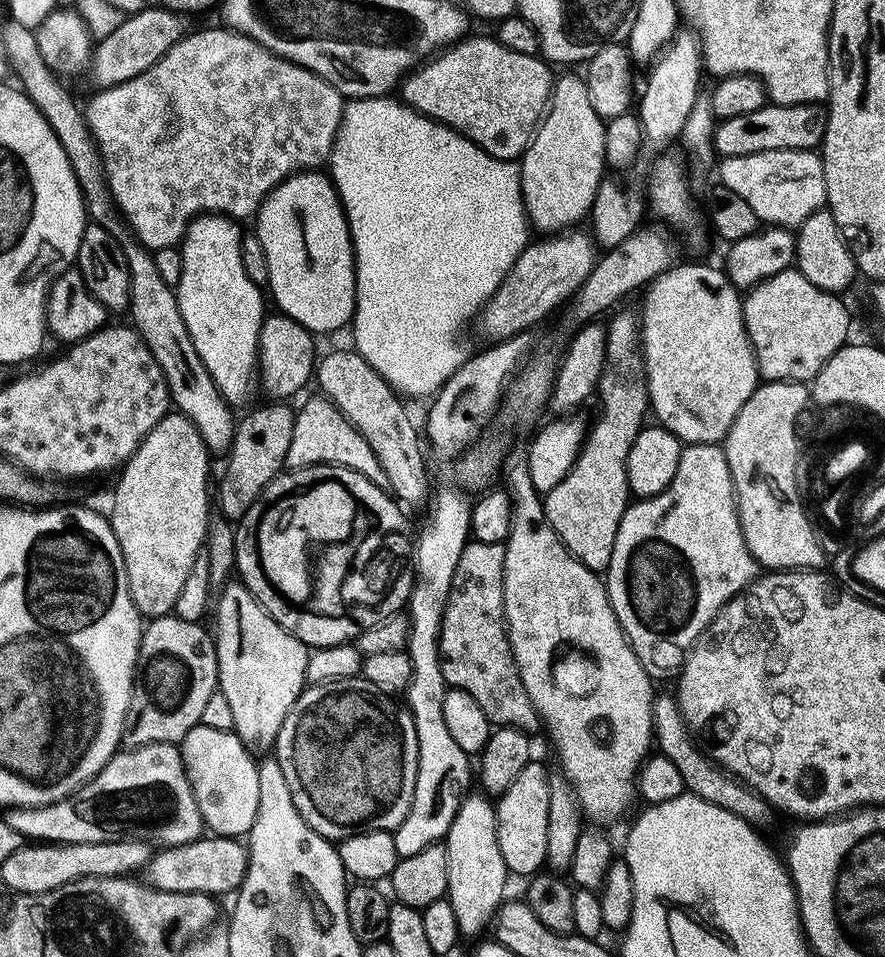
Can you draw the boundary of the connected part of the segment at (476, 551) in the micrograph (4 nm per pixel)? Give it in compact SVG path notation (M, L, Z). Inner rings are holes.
M469 539L462 554L458 558L458 566L454 566L454 578L450 582L450 594L446 598L446 610L440 627L440 665L444 675L444 683L448 688L466 690L482 706L486 718L502 728L517 728L529 734L541 731L542 721L536 712L534 702L530 702L530 694L522 684L520 668L510 646L508 623L504 613L504 563L506 554L503 544L494 542L478 542Z

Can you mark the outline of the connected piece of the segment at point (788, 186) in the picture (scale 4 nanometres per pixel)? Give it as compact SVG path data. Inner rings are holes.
M766 150L762 154L725 156L719 161L719 172L719 183L734 190L768 226L799 229L810 214L821 211L828 203L824 161L812 150Z

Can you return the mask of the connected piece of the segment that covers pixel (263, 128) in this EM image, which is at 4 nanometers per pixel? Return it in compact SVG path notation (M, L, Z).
M227 27L204 28L201 32L193 31L191 34L179 40L170 51L150 70L138 74L138 78L130 78L113 88L102 88L95 93L96 97L83 109L84 121L88 124L89 134L100 152L101 162L104 168L104 179L108 183L108 192L124 224L131 229L140 243L149 250L158 248L177 247L184 239L184 231L197 216L215 214L226 216L237 222L255 217L260 203L287 176L294 172L306 172L320 170L325 167L326 161L332 155L334 138L338 134L338 126L342 122L345 97L341 96L330 82L318 78L310 70L302 66L292 64L286 58L266 50L258 42L254 42L249 36L243 36L240 32L234 32Z

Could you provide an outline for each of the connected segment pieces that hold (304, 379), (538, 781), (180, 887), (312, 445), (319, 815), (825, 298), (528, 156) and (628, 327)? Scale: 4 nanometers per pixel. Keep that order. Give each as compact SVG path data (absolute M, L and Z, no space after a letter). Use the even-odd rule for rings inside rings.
M283 314L265 315L260 327L258 349L258 384L269 392L272 398L288 398L300 392L313 379L317 368L318 353L313 333L308 332L294 318Z
M539 762L530 763L518 774L510 790L495 801L498 850L502 850L502 862L506 862L513 877L531 878L545 867L546 825L550 819L549 775L549 769L544 769Z
M208 834L194 842L186 842L173 848L160 848L153 851L152 861L146 867L146 874L148 874L146 882L152 888L166 890L174 894L206 894L213 898L220 898L223 892L235 893L247 873L247 847L239 839L230 836Z
M315 394L296 412L294 435L290 438L290 451L286 453L289 469L309 468L315 464L336 464L340 468L358 470L379 488L387 489L386 471L370 448L366 438L340 413L323 394Z
M363 675L351 676L345 680L327 680L321 684L309 683L301 692L294 706L286 714L282 726L276 735L274 759L282 766L286 777L286 786L290 786L290 798L298 806L298 814L320 836L333 842L339 842L355 836L357 832L395 832L398 826L410 814L410 802L414 798L414 782L418 778L418 734L412 721L412 713L395 704L389 693L383 692L374 682L365 680Z
M789 270L782 274L774 274L774 278L766 278L760 284L747 289L743 297L744 325L748 341L752 343L752 353L756 356L756 370L761 381L795 380L797 382L811 382L834 358L837 350L849 343L848 327L852 320L848 317L848 308L841 297L834 292L818 290L814 282L808 281L799 270Z
M583 75L555 77L550 103L536 129L532 133L524 155L519 157L520 181L524 195L524 210L533 229L540 234L559 234L577 227L580 219L587 217L598 194L600 184L606 178L606 120L601 117L591 102L590 90Z
M616 310L611 313L612 321L607 321L606 327L606 362L604 363L604 373L600 379L598 389L598 400L600 396L600 409L596 412L596 421L591 421L590 427L587 429L584 444L580 447L580 453L576 455L576 461L572 469L566 474L566 478L562 478L562 482L558 482L558 486L554 486L554 490L543 493L544 513L550 522L550 526L554 526L554 534L558 534L558 538L566 546L566 550L570 550L570 554L574 558L578 558L578 562L582 562L591 572L597 574L607 573L610 566L610 554L614 554L614 538L618 538L618 526L622 522L622 514L628 509L630 503L630 493L628 491L628 479L626 478L626 458L630 454L630 446L634 446L634 438L638 438L641 428L645 427L647 417L650 412L648 403L648 375L644 372L644 354L640 342L640 317L635 311L620 312Z

